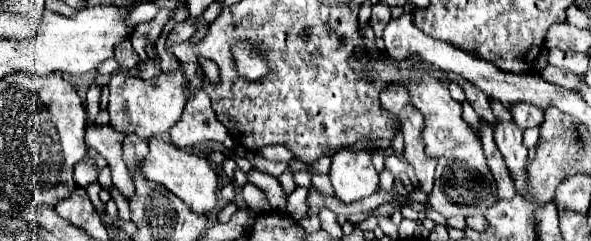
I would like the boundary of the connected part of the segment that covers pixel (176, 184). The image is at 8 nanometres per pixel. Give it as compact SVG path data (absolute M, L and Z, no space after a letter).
M163 138L149 140L149 154L145 156L143 174L147 180L163 184L167 190L171 190L175 196L179 196L197 214L209 216L217 206L217 186L219 184L217 184L217 174L211 168L209 160L195 152L181 150Z

